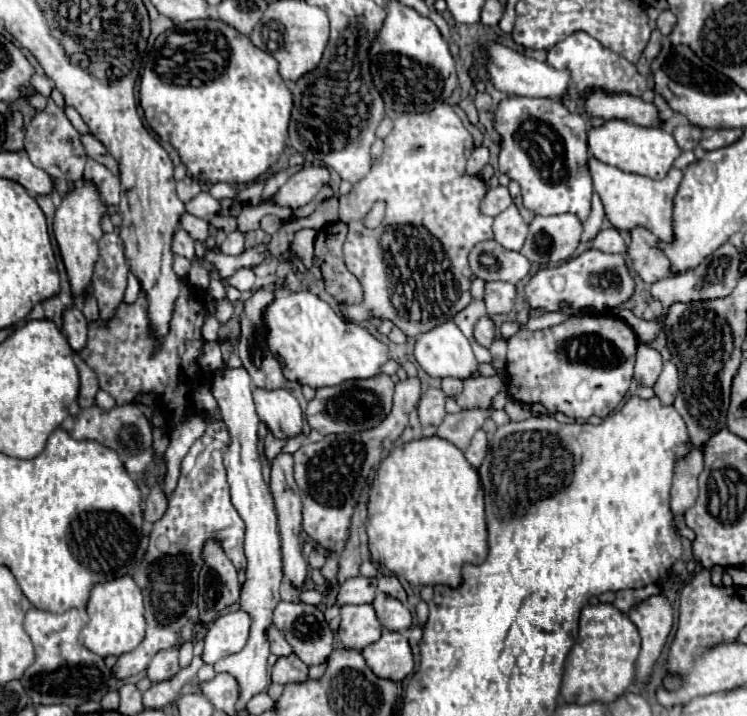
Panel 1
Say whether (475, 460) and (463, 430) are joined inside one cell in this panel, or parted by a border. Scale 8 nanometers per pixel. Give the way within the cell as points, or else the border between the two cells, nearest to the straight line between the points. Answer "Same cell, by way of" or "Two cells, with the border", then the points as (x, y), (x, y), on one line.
Two cells, with the border (464, 452), (469, 448), (473, 435), (479, 429), (485, 427)

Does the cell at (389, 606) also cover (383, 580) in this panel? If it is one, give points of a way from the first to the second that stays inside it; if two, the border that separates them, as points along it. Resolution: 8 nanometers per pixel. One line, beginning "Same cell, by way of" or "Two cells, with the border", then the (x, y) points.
Two cells, with the border (378, 590), (391, 597), (395, 597), (401, 603), (409, 605)

